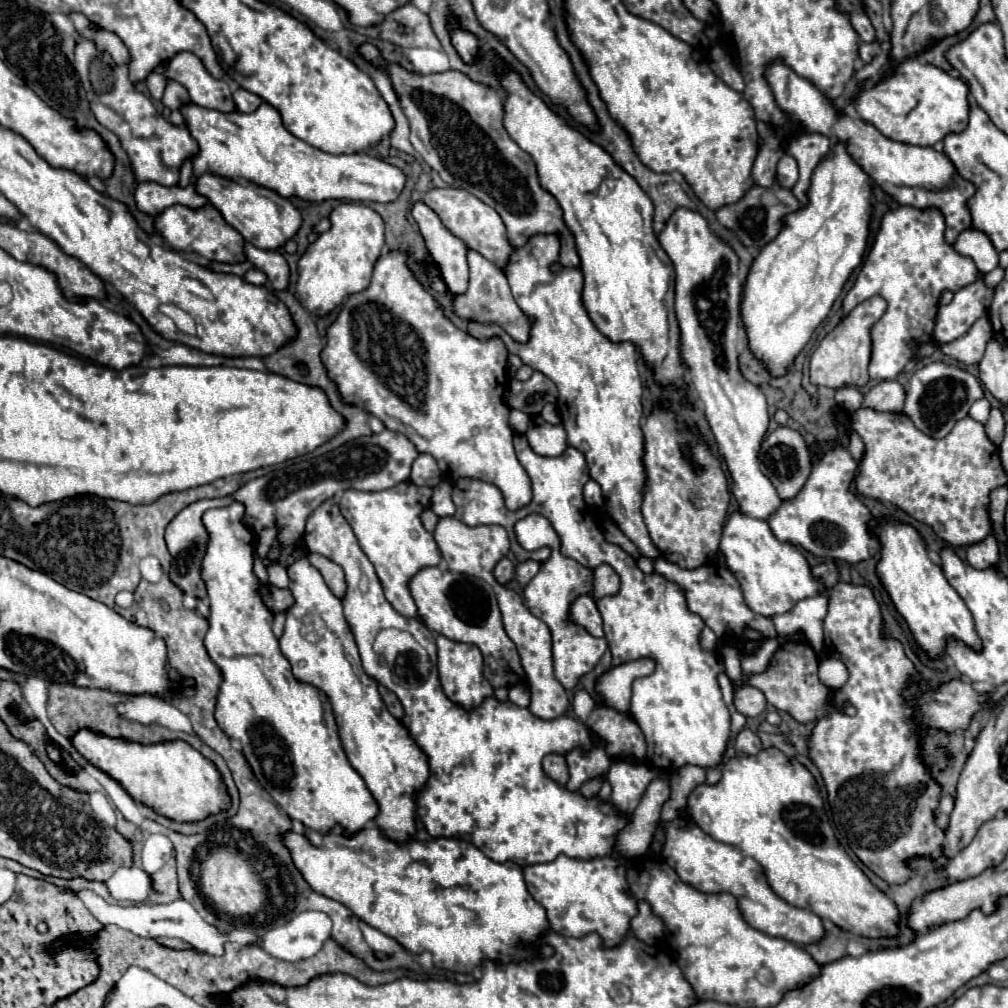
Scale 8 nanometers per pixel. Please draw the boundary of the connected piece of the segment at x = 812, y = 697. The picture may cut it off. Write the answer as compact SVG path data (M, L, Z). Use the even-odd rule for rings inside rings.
M785 642L773 654L769 668L763 674L749 676L747 682L759 688L771 706L789 712L797 722L813 722L815 718L821 718L823 714L827 714L827 710L831 710L831 706L827 706L827 694L831 692L831 688L821 684L817 676L817 654L807 642Z

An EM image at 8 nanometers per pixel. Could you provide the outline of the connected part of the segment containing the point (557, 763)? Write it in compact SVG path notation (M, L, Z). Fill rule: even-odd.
M549 754L545 760L543 760L543 770L555 778L559 784L565 784L567 778L569 778L569 770L567 770L567 762L563 756L557 756L557 754Z

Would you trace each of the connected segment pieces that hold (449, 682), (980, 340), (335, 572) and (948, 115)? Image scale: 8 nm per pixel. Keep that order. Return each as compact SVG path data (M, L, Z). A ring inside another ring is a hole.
M437 636L437 654L439 654L439 678L443 692L447 698L451 698L457 704L463 704L463 708L475 708L483 698L493 696L493 686L483 676L483 656L477 646L473 644L461 644L447 640L445 636Z
M977 328L977 334L967 334L967 340L953 340L947 344L935 344L945 356L953 358L955 362L961 362L965 366L979 364L987 342L993 338L991 328Z
M309 554L307 558L309 558L309 562L321 572L321 576L325 576L325 582L327 582L327 586L331 588L331 592L333 592L337 598L343 598L347 586L345 586L345 576L343 576L341 566L333 564L329 558L323 558L321 554Z
M909 58L895 66L891 76L879 78L875 84L861 88L853 96L855 112L875 126L883 136L915 144L915 146L933 146L951 132L961 132L967 126L969 102L967 102L967 84L961 78L953 78L937 66Z

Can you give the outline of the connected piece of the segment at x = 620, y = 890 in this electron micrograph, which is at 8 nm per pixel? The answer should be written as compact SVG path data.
M559 856L553 862L545 864L531 864L523 868L523 876L527 882L527 888L531 896L547 910L547 918L551 924L551 930L563 936L583 938L589 932L597 932L607 946L615 946L623 940L623 934L629 930L629 920L637 914L637 900L625 894L625 864L613 858L593 858L593 860L571 860L567 856Z

